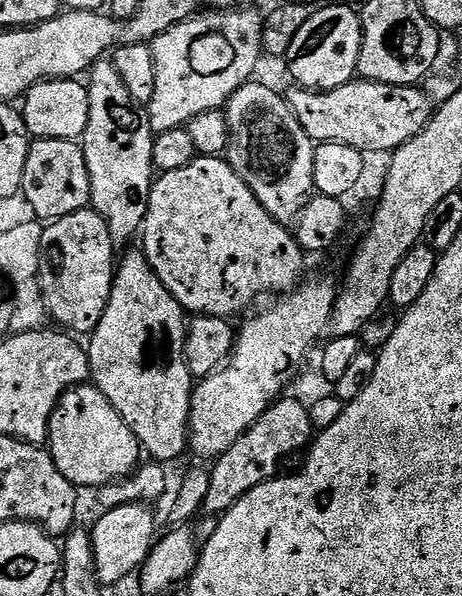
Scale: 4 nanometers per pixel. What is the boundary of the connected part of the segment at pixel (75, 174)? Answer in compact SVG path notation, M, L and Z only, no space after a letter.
M35 139L25 157L21 195L22 198L27 198L27 203L35 214L32 216L39 221L54 221L84 210L91 202L91 187L82 146L74 139Z

